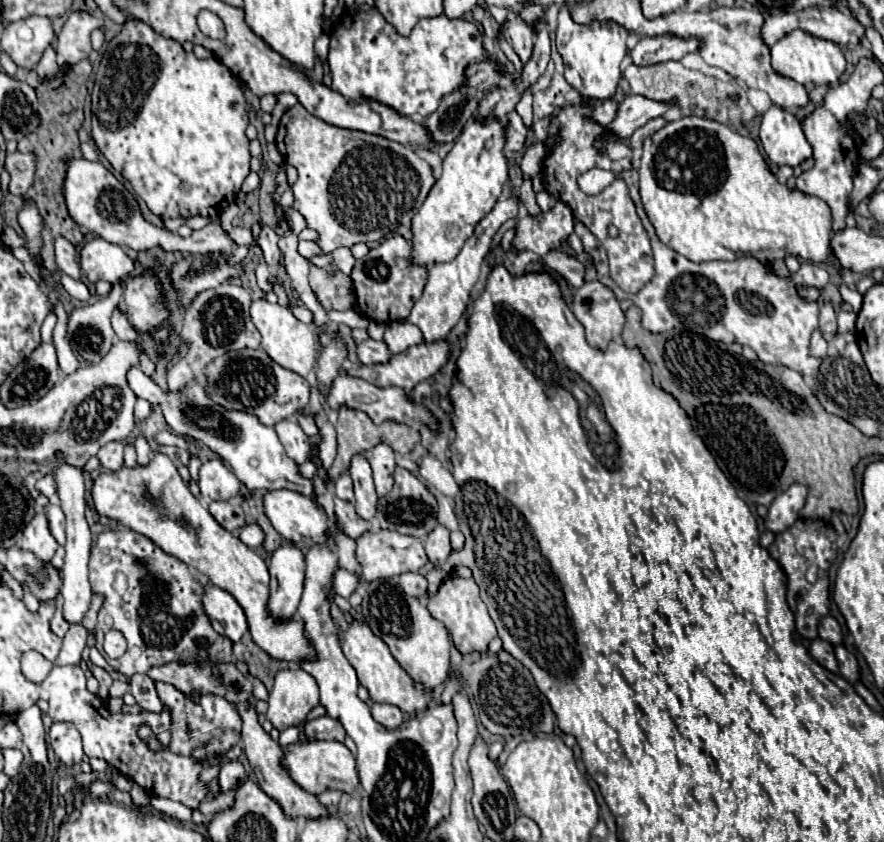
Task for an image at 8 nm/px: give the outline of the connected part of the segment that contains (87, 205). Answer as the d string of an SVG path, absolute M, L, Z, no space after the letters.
M66 158L66 178L64 178L64 198L70 218L92 234L118 244L138 250L148 250L160 246L166 252L190 252L190 254L230 254L237 244L233 242L222 230L220 220L204 226L202 230L192 232L190 238L182 238L174 232L162 230L146 222L140 214L138 202L134 196L116 180L112 172L108 172L100 162L90 162L86 158Z

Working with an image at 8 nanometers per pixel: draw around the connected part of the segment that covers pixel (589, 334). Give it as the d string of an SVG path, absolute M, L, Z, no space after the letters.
M598 280L596 282L586 282L582 288L578 288L574 292L572 312L574 312L576 320L584 326L588 344L594 346L594 348L606 348L610 340L616 340L622 334L624 312L620 308L620 302L614 296L614 292L610 288L606 288L606 286L602 286L602 282L598 282Z

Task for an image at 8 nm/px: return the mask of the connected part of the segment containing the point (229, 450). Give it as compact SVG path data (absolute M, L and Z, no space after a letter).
M132 366L126 372L126 382L134 390L138 398L148 400L150 404L160 404L166 422L176 434L192 436L194 440L204 442L210 450L220 454L224 462L228 462L238 476L238 480L250 490L278 490L288 488L300 492L302 496L316 502L314 482L304 478L298 470L298 464L288 458L284 446L280 444L276 430L258 422L256 416L246 412L230 412L214 404L206 394L206 378L198 378L184 392L162 392L138 366Z

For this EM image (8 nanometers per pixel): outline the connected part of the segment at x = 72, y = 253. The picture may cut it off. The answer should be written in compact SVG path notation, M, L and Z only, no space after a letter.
M58 236L54 240L54 250L56 250L56 266L66 272L68 276L80 280L82 278L82 270L78 264L78 252L74 248L74 244L70 244L66 238Z

